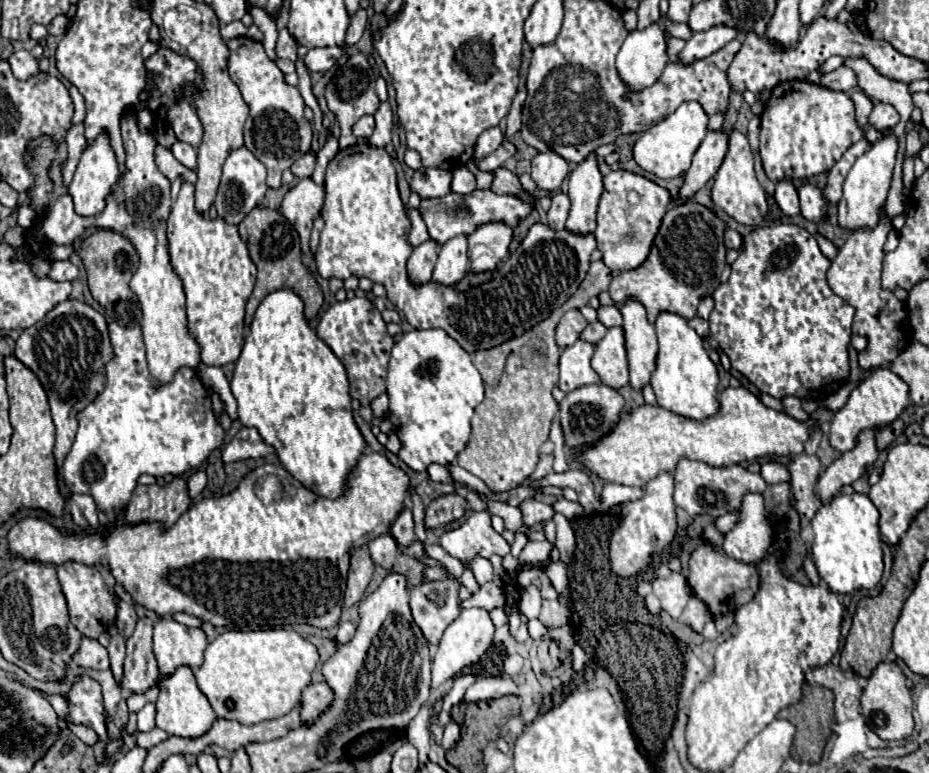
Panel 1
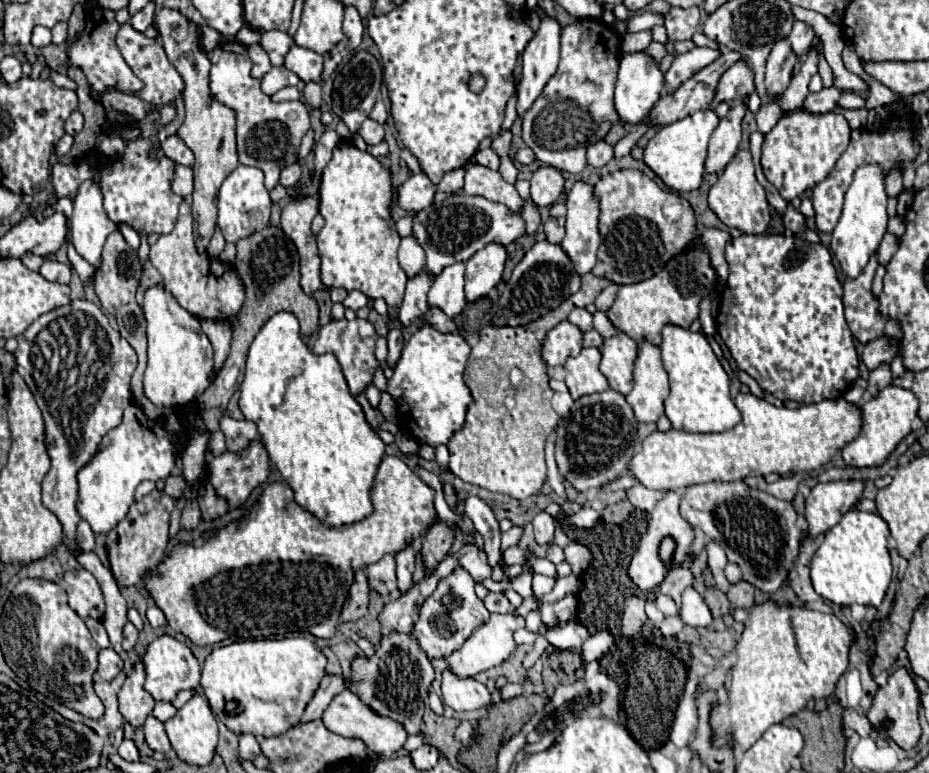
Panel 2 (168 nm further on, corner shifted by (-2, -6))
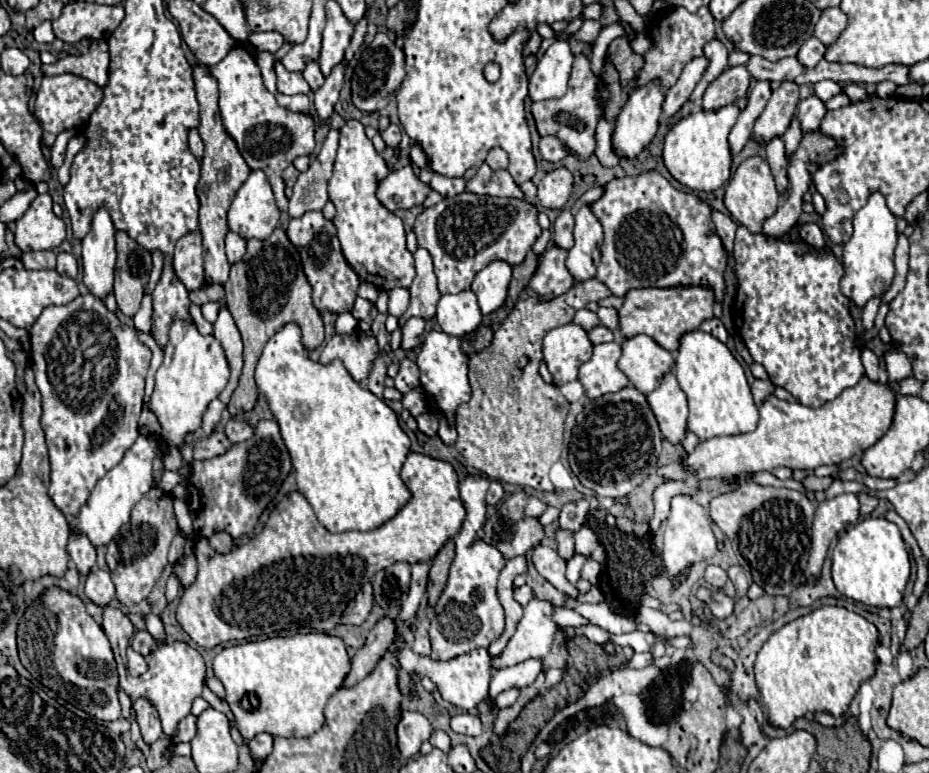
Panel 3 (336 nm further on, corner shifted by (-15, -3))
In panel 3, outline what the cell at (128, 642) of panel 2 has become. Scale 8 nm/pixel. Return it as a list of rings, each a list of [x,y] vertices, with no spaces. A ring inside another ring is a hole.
[[[138,631],[138,633],[132,637],[132,649],[138,651],[140,655],[144,655],[144,657],[150,655],[152,647],[154,647],[154,641],[152,641],[152,637],[150,637],[148,631]]]

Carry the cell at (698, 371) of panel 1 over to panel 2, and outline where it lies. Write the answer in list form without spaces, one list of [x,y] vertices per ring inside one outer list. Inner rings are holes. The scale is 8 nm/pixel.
[[[667,324],[663,328],[661,356],[671,384],[671,394],[665,400],[665,416],[673,428],[685,432],[723,432],[741,422],[741,412],[729,396],[729,378],[703,334]]]

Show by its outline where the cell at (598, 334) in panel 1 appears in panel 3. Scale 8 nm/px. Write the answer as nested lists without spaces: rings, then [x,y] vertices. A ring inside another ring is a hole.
[[[596,325],[592,331],[588,331],[588,337],[590,337],[590,341],[592,341],[594,345],[596,345],[596,343],[608,343],[608,341],[614,339],[612,331],[610,331],[608,327],[604,327],[604,325]]]

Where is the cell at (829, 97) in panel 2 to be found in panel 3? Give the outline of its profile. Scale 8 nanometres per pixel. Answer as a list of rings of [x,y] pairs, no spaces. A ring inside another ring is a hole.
[[[816,95],[800,101],[798,111],[796,111],[796,119],[800,121],[802,133],[804,131],[816,131],[820,121],[822,121],[822,117],[824,117],[824,113],[826,113],[826,107]]]

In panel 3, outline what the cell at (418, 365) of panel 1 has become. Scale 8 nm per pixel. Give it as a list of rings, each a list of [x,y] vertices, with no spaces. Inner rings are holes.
[[[430,331],[420,347],[416,357],[420,369],[420,383],[430,395],[432,403],[448,417],[448,423],[454,425],[456,407],[470,399],[470,383],[468,383],[468,357],[460,349],[460,339],[442,331]]]

